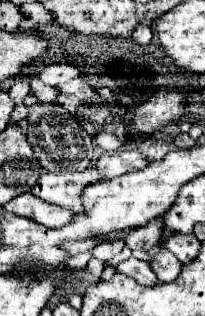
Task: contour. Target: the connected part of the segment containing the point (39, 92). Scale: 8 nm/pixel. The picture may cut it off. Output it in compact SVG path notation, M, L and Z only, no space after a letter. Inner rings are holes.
M32 81L32 83L30 83L30 93L32 93L40 103L52 103L52 101L56 99L56 95L58 95L58 91L56 91L54 87L48 87L48 85L40 83L40 81Z

